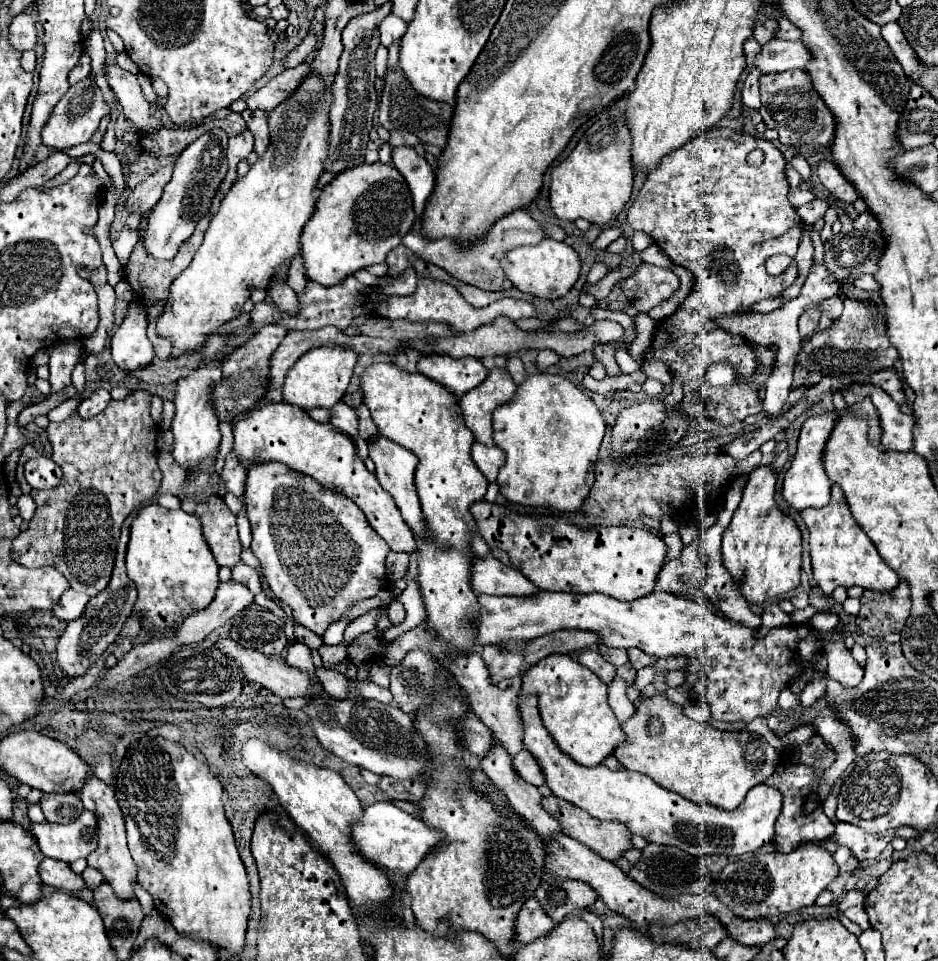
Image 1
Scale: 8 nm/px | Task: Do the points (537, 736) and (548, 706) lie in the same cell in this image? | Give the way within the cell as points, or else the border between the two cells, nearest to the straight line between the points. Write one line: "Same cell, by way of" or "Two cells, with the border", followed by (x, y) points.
Two cells, with the border (521, 699), (529, 696), (537, 697), (538, 713), (541, 715), (543, 726), (551, 735), (553, 742), (557, 744), (559, 750), (568, 754), (571, 758)

